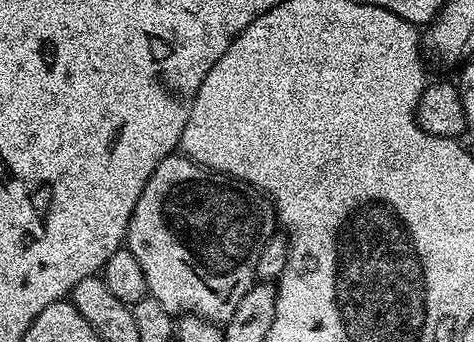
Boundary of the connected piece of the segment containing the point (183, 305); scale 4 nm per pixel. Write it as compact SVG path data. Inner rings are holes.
M175 153L164 161L160 161L160 165L156 165L152 177L148 177L148 185L144 185L144 193L140 193L140 197L136 201L136 209L132 209L124 246L132 253L132 257L136 257L136 261L140 261L140 269L144 269L144 281L149 298L160 301L160 305L164 305L167 313L181 317L193 312L195 315L201 315L203 319L210 320L211 323L224 325L232 317L232 313L236 313L236 305L240 305L244 293L248 293L248 289L256 282L254 274L256 273L256 263L260 261L260 249L262 248L258 235L264 234L263 236L265 236L267 234L266 227L275 226L275 223L276 212L273 206L265 198L260 197L259 191L252 185L216 171L210 171L206 167L201 167L199 163L193 163L185 155Z

